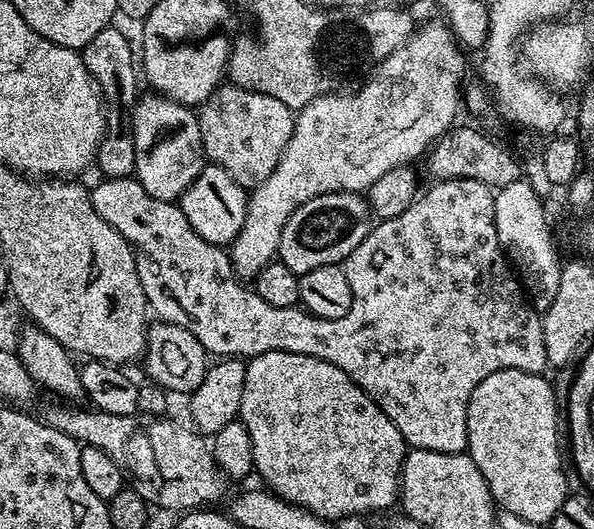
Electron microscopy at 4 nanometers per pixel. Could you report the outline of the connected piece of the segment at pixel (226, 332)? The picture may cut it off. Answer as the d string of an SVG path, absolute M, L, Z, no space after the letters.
M136 177L105 178L97 187L92 187L91 197L95 212L99 212L99 216L107 220L107 224L111 224L111 228L115 228L115 232L119 232L119 236L123 236L123 240L127 240L127 244L133 249L139 280L143 284L145 301L148 309L152 313L154 310L160 321L179 324L179 328L187 328L191 336L195 336L195 340L199 340L199 344L203 344L203 348L210 355L217 354L213 356L236 356L242 360L248 360L263 352L295 352L303 356L315 356L319 360L327 360L327 364L335 364L335 368L347 372L347 376L351 376L351 380L355 380L355 384L359 384L359 388L363 388L363 392L367 392L371 400L379 404L381 411L389 417L391 424L395 424L395 428L399 428L403 440L412 449L460 454L469 445L467 404L471 400L471 392L475 392L475 388L479 388L479 384L483 384L483 380L487 380L491 372L526 370L532 374L545 374L549 361L547 360L547 348L543 348L541 314L533 309L532 301L527 297L518 275L511 269L511 263L505 251L501 249L496 228L494 191L479 180L467 180L466 178L452 178L446 182L437 180L432 185L433 187L426 194L424 191L417 197L411 204L411 208L407 208L407 212L399 212L399 216L380 219L365 237L363 244L359 244L359 248L355 248L355 252L351 252L351 256L345 259L343 269L347 276L347 284L351 284L353 299L347 316L342 318L316 318L304 308L297 306L275 308L267 304L259 297L256 289L249 287L248 290L245 287L248 285L238 278L233 271L232 257L222 247L203 240L199 232L195 232L195 228L187 224L187 216L183 216L177 202L155 200L155 196L150 196L147 188L143 188L143 184L139 184Z

